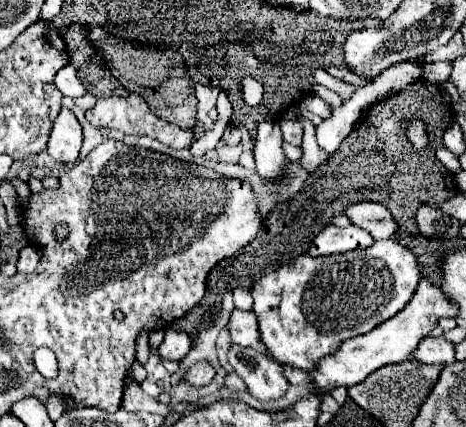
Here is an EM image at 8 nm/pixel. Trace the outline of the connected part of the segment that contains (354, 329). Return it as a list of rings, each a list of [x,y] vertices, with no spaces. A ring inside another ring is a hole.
[[[401,239],[377,241],[373,247],[355,249],[345,255],[311,257],[303,253],[291,263],[285,263],[281,269],[261,277],[251,287],[253,313],[257,315],[261,343],[275,361],[293,365],[295,369],[309,373],[311,369],[315,369],[319,359],[333,355],[343,341],[355,335],[369,333],[377,325],[399,313],[415,293],[419,279],[421,273],[417,257]]]

